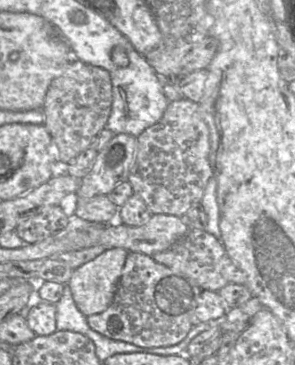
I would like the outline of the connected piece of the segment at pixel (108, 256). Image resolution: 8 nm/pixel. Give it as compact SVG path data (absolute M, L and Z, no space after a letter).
M111 248L73 270L68 285L77 308L84 316L99 314L109 307L121 278L128 253L129 251L124 248Z

